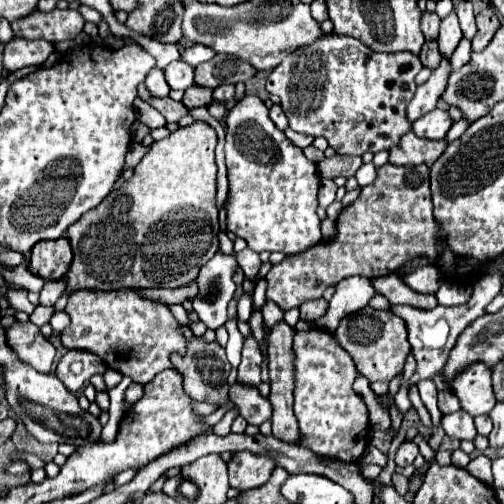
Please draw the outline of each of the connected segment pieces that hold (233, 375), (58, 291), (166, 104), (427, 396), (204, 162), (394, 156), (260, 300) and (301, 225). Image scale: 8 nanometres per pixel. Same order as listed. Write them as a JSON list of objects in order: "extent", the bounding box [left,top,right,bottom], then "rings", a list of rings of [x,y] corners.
[{"extent":[225,317,243,386],"rings":[[[233,317],[233,319],[229,319],[229,321],[225,323],[225,327],[227,327],[227,331],[229,331],[229,343],[227,343],[227,347],[225,347],[227,359],[229,359],[229,363],[231,363],[231,371],[229,379],[227,379],[229,386],[232,386],[237,379],[237,367],[239,367],[239,361],[241,361],[241,349],[243,349],[243,335],[239,333],[237,323],[239,323],[237,317]]]},{"extent":[39,281,65,305],"rings":[[[47,281],[47,285],[39,293],[39,305],[55,305],[63,293],[65,293],[65,281]]]},{"extent":[137,83,188,123],"rings":[[[144,83],[138,86],[137,91],[138,96],[141,97],[143,101],[147,101],[149,105],[153,105],[159,113],[163,113],[163,117],[165,117],[169,123],[171,123],[171,121],[177,123],[182,117],[188,115],[188,109],[182,102],[175,101],[169,96],[153,97]]]},{"extent":[417,379,441,425],"rings":[[[425,379],[417,385],[419,393],[421,393],[421,401],[425,403],[427,411],[431,413],[431,419],[433,419],[433,425],[437,425],[441,421],[441,411],[437,409],[437,389],[435,389],[435,383],[433,379]]]},{"extent":[67,121,219,293],"rings":[[[195,121],[189,127],[181,127],[173,131],[169,137],[155,141],[151,145],[151,151],[139,161],[135,167],[135,175],[127,179],[123,185],[113,189],[113,195],[103,199],[95,211],[87,211],[79,223],[73,223],[67,229],[67,239],[73,247],[73,263],[67,271],[67,291],[73,293],[77,289],[101,289],[101,291],[115,291],[115,289],[157,289],[157,287],[183,287],[183,283],[191,283],[191,279],[197,279],[199,269],[219,251],[219,223],[217,223],[217,209],[215,209],[215,177],[217,177],[217,165],[215,165],[215,145],[217,145],[217,133],[213,127],[209,127],[203,121]]]},{"extent":[389,131,447,167],"rings":[[[413,131],[405,133],[395,147],[391,147],[389,163],[395,165],[421,165],[425,163],[431,167],[439,155],[445,151],[447,143],[445,141],[431,141],[431,139],[421,139]]]},{"extent":[253,279,267,311],"rings":[[[261,279],[255,285],[255,293],[253,293],[253,309],[257,309],[257,311],[261,311],[265,305],[265,289],[267,289],[267,283],[265,283],[265,279]]]},{"extent":[225,97,321,255],"rings":[[[243,97],[225,119],[227,123],[227,141],[225,141],[225,163],[229,179],[229,199],[227,199],[227,231],[247,241],[247,247],[253,251],[281,251],[285,255],[295,255],[311,245],[321,241],[319,217],[317,217],[317,191],[319,175],[317,165],[309,161],[299,147],[295,147],[283,131],[275,127],[269,119],[269,109],[265,103],[255,97]]]}]

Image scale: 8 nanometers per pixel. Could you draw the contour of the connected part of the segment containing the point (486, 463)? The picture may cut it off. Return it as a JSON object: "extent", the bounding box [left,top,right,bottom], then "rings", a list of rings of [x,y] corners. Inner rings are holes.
{"extent":[467,455,493,485],"rings":[[[479,455],[479,457],[471,459],[471,463],[467,465],[467,471],[469,471],[473,477],[477,477],[479,481],[487,483],[487,485],[491,485],[491,483],[493,483],[493,475],[491,475],[491,461],[489,461],[487,457],[483,457],[483,455]]]}

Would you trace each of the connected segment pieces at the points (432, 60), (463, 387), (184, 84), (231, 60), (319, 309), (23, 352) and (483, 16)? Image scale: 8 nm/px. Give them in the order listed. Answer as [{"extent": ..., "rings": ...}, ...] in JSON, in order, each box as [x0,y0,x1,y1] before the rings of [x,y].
[{"extent":[419,43,441,71],"rings":[[[425,43],[419,59],[421,59],[423,67],[435,71],[439,67],[439,63],[441,63],[441,55],[439,55],[439,49],[437,49],[437,43]]]},{"extent":[451,363,497,417],"rings":[[[475,363],[475,367],[457,375],[455,383],[451,383],[451,391],[459,397],[461,409],[473,417],[489,413],[497,403],[491,387],[491,371],[483,367],[483,363]]]},{"extent":[165,61,193,89],"rings":[[[173,61],[165,69],[165,79],[171,89],[187,89],[193,85],[193,67],[185,61]]]},{"extent":[195,53,255,89],"rings":[[[217,53],[211,61],[201,63],[195,67],[195,85],[215,89],[221,83],[241,83],[255,75],[255,67],[243,63],[231,55]]]},{"extent":[299,299,327,321],"rings":[[[313,299],[303,303],[303,307],[299,307],[301,319],[303,321],[317,321],[319,317],[323,317],[327,311],[327,301],[325,299]]]},{"extent":[7,321,55,373],"rings":[[[31,321],[15,323],[7,329],[7,339],[11,349],[19,355],[19,359],[23,359],[39,373],[51,373],[55,347],[41,335],[37,325],[33,325]]]},{"extent":[471,9,501,51],"rings":[[[485,9],[483,13],[479,13],[475,17],[475,21],[477,21],[477,35],[471,41],[473,51],[483,51],[489,45],[489,41],[493,39],[495,31],[501,27],[501,23],[499,23],[499,19],[497,19],[493,9]]]}]

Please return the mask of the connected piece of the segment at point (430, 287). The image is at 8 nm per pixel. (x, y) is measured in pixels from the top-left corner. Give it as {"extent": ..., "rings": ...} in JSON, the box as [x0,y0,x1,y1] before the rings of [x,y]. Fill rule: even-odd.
{"extent":[405,267,441,293],"rings":[[[419,267],[415,273],[407,275],[405,285],[419,293],[435,293],[441,285],[441,271],[437,267]]]}

